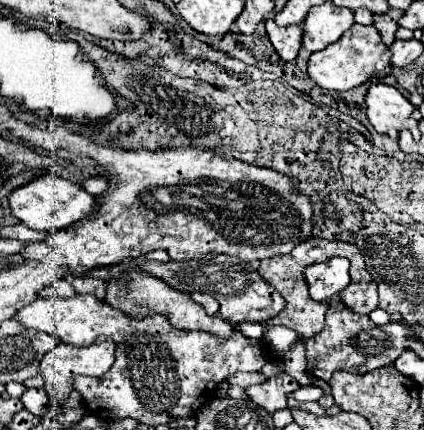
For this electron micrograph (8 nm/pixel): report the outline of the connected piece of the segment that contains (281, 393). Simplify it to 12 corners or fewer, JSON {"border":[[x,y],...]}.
{"border":[[280,372],[248,386],[248,398],[266,412],[286,408],[286,396],[300,384]]}

